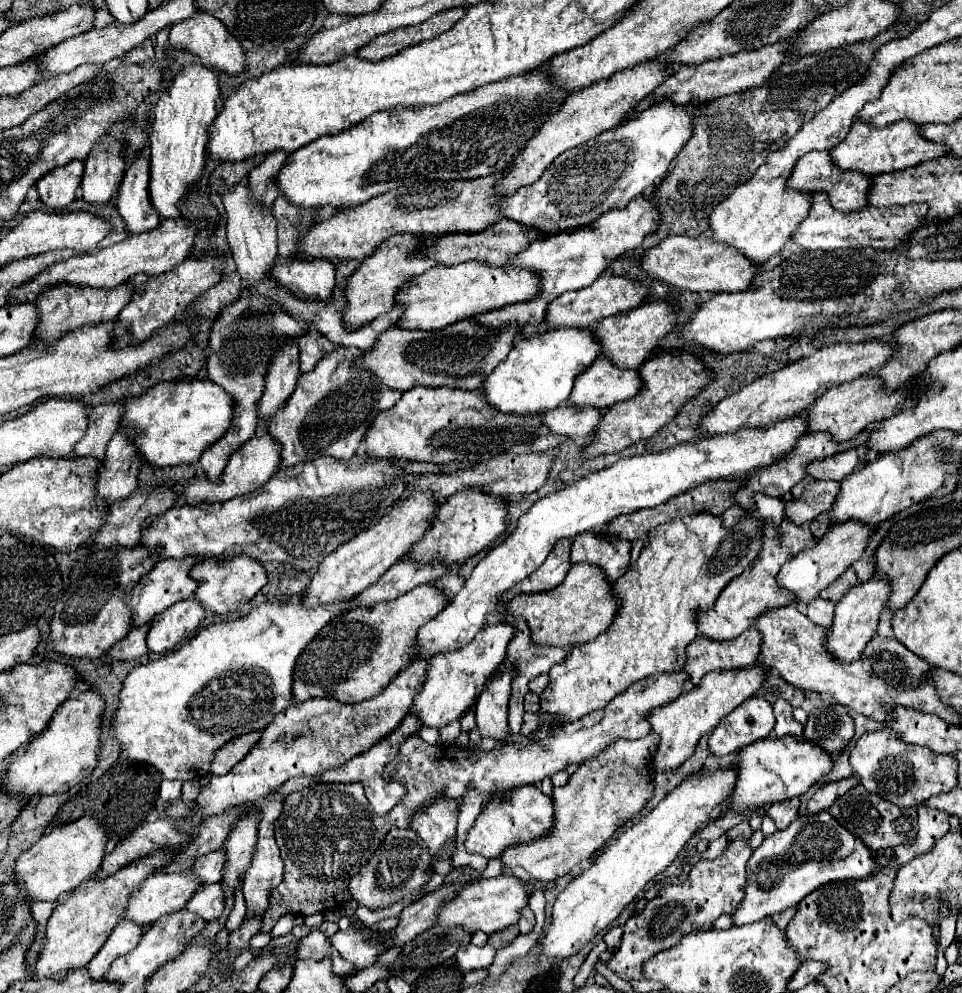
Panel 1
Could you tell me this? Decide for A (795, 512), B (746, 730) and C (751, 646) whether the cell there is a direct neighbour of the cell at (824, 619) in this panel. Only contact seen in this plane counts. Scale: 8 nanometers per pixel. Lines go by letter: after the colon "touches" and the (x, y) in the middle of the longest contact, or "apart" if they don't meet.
A: apart
B: apart
C: apart

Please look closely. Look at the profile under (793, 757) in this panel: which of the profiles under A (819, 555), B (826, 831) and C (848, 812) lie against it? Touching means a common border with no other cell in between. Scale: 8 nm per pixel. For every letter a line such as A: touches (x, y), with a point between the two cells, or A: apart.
A: apart
B: apart
C: apart

